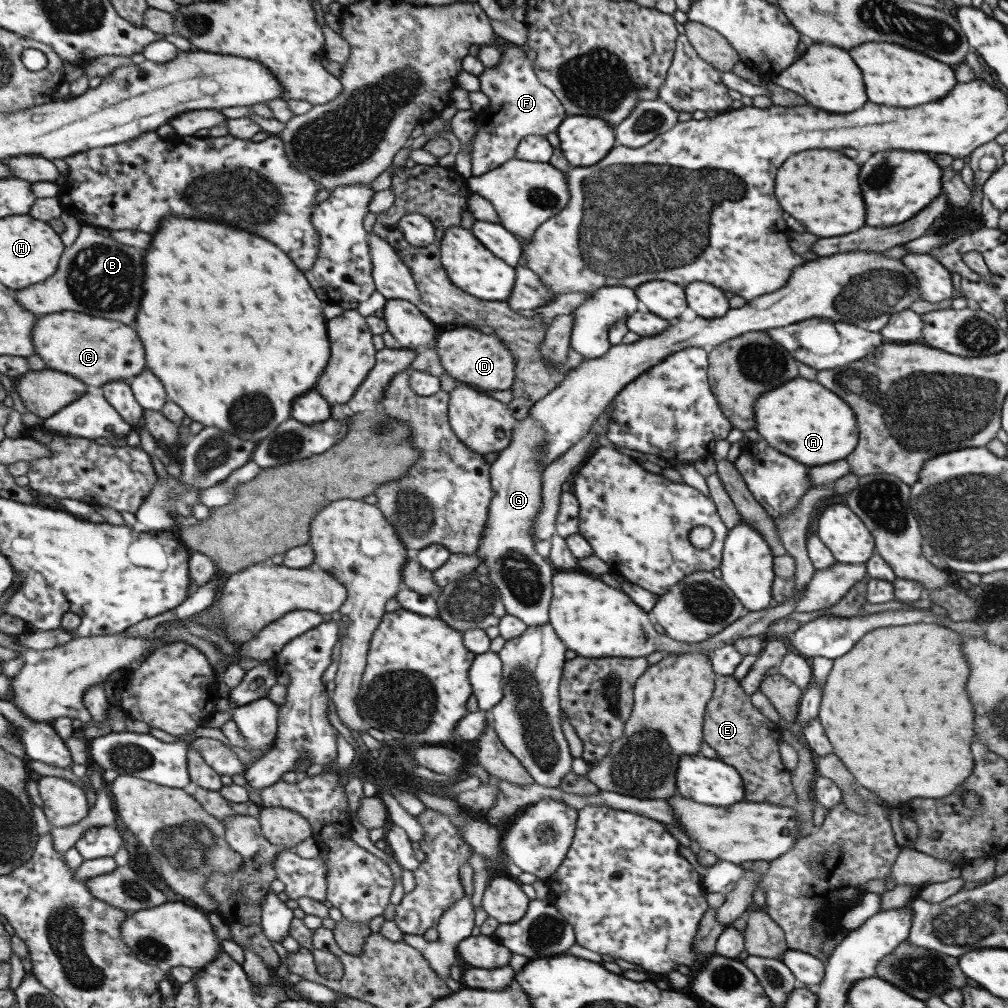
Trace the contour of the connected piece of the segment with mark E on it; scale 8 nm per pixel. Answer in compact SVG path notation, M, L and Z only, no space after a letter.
M715 675L714 689L703 715L702 742L715 750L720 761L739 773L745 801L792 807L797 797L790 781L790 772L783 767L777 751L781 730L777 723L771 722L751 706L749 699L732 675Z

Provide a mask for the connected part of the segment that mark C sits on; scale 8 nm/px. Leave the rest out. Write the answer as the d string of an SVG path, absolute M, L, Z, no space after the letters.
M75 312L41 316L31 328L31 342L35 355L43 360L47 369L68 374L86 387L101 388L107 382L128 382L146 368L135 330L115 320Z

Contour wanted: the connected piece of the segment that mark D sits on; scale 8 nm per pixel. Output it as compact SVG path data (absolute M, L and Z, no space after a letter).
M457 326L453 330L441 332L435 338L435 353L444 373L457 384L469 386L471 389L508 390L513 384L515 361L501 340L493 335L480 334L477 328Z

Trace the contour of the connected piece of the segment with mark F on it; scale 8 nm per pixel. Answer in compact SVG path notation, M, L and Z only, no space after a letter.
M503 42L503 52L498 63L491 68L484 67L479 74L479 91L488 97L487 112L490 114L488 121L479 123L478 131L471 136L469 145L470 173L472 176L479 176L489 172L493 168L501 166L503 162L514 157L518 142L527 135L544 136L549 132L555 132L559 124L566 118L567 114L556 96L539 82L538 76L532 68L532 62L525 57L525 48L519 45Z

